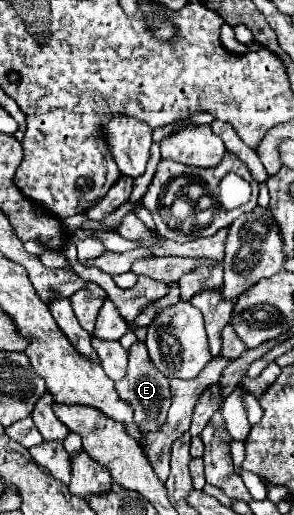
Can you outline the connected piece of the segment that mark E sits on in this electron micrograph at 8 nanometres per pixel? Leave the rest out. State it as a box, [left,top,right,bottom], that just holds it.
[116,342,172,430]

